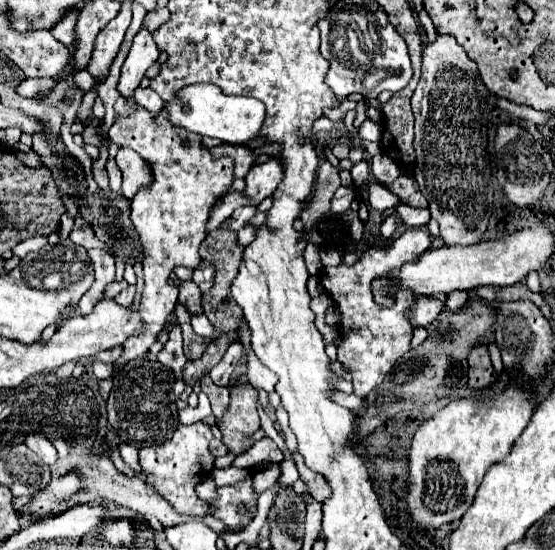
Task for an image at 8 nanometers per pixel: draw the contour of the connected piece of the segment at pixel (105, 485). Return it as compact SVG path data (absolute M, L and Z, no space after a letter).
M72 440L68 444L70 448L70 454L66 460L58 460L54 462L54 466L50 466L52 470L52 478L60 478L60 476L66 476L70 470L78 470L78 474L82 474L82 490L78 490L80 494L74 494L74 498L70 498L70 502L62 502L62 506L58 506L58 510L54 510L54 516L56 514L62 514L66 508L70 510L72 506L80 506L80 504L86 504L86 502L96 502L96 500L112 500L116 504L122 504L124 508L130 508L132 512L136 514L144 514L144 516L152 516L156 518L162 526L176 526L176 524L182 524L182 522L188 522L188 520L194 520L190 516L182 516L182 514L176 514L172 510L172 506L166 504L166 500L162 500L158 494L154 494L154 490L150 490L150 486L146 486L140 478L126 478L124 474L120 474L112 460L108 456L102 456L102 458L94 458L94 452L90 448L86 448L84 444Z

